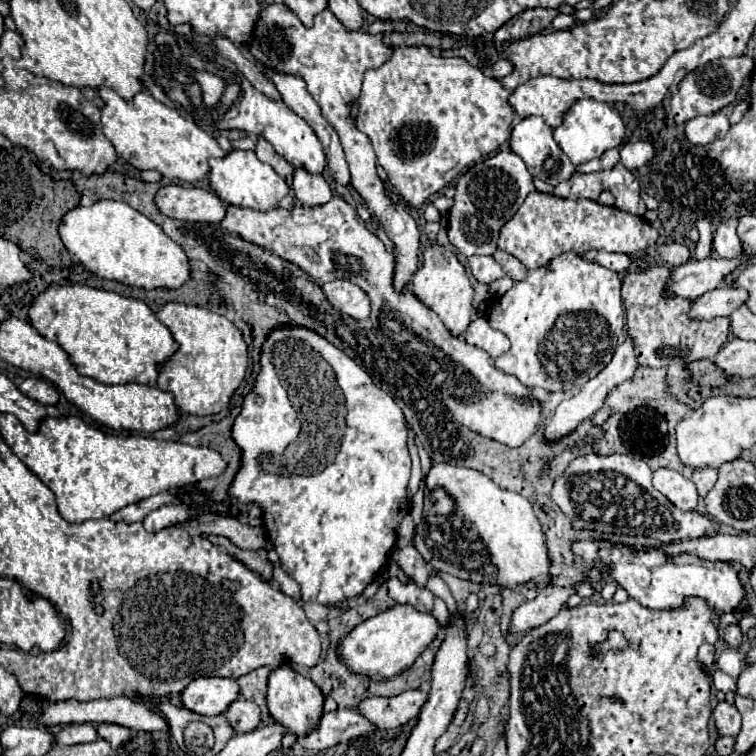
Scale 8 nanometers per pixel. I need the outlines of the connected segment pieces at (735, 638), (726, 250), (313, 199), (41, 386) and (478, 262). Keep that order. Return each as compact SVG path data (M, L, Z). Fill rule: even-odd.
M736 623L728 625L724 629L724 639L728 641L730 647L738 647L742 643L742 629L740 629L740 625L736 625Z
M738 219L722 221L718 231L714 233L712 247L724 259L736 259L736 257L744 255L744 245L742 245L740 237L736 235L736 225L738 225Z
M296 169L292 177L292 189L302 205L316 207L332 199L332 189L322 175L312 175L304 169Z
M30 377L18 387L26 397L42 403L42 405L56 405L58 403L58 391L52 383L40 379L40 377Z
M474 255L474 257L468 259L468 263L470 263L472 275L474 275L480 283L490 285L490 283L496 281L496 279L506 277L502 265L500 265L494 257L478 257L478 255Z

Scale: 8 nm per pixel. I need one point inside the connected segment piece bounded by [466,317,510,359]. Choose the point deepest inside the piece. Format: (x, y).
(479, 333)

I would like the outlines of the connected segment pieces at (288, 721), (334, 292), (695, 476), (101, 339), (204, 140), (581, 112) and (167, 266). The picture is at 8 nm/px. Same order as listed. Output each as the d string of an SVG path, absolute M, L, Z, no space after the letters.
M280 665L278 669L274 669L270 673L270 679L268 679L268 711L276 723L284 725L288 735L306 737L308 733L312 733L312 729L316 729L316 725L320 723L322 705L324 705L322 691L308 677L302 677L292 667Z
M330 281L330 283L322 283L322 291L324 291L326 299L330 301L330 305L334 309L338 309L340 313L350 315L360 321L368 319L370 301L358 285L354 285L350 281Z
M706 467L706 469L700 469L700 471L694 471L692 473L692 481L696 483L700 497L706 497L708 495L708 491L716 483L716 477L718 477L718 471L712 469L712 467Z
M86 285L50 287L34 299L28 317L44 339L66 349L82 375L104 385L140 383L154 387L160 365L176 353L176 341L170 329L158 321L156 313L144 301L112 291Z
M100 87L98 93L106 103L102 109L104 135L132 167L154 169L162 177L196 183L208 179L210 157L226 157L226 151L218 145L216 137L200 129L194 121L184 119L176 109L156 101L150 93L138 93L130 103L108 87Z
M596 99L576 101L564 113L562 125L554 129L554 141L560 145L560 149L568 155L568 159L574 165L582 165L594 157L600 157L604 151L622 145L624 137L626 137L626 127L624 127L624 121L618 115L618 111L612 105L600 103Z
M100 199L90 207L78 205L62 217L60 237L70 255L102 279L142 289L180 289L190 281L190 263L184 249L128 203Z

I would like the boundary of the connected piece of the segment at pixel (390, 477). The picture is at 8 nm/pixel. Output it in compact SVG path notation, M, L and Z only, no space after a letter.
M284 327L276 329L268 335L268 339L262 345L260 355L262 371L256 379L256 387L252 393L246 395L240 415L234 421L232 437L242 449L242 467L230 487L230 495L234 495L242 503L258 503L264 511L264 527L268 531L268 537L276 545L276 553L280 557L280 567L286 575L290 575L302 589L302 601L316 601L322 605L334 605L342 603L350 597L362 595L362 591L372 583L376 573L388 563L390 551L396 543L396 529L402 521L402 517L408 513L408 499L406 489L410 481L410 451L408 451L408 429L406 429L406 417L402 409L394 403L394 399L376 387L370 379L370 375L354 363L346 353L342 353L338 347L328 343L324 337L316 335L310 329L304 327Z

